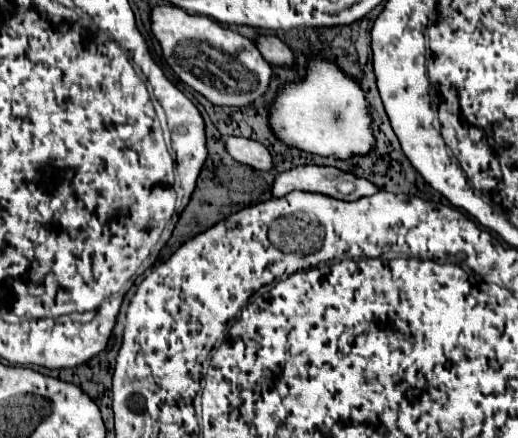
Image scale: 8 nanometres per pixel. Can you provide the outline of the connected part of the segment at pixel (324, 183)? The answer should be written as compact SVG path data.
M297 166L293 170L281 172L273 184L273 196L285 196L293 190L319 192L339 200L359 200L361 196L371 196L379 192L379 186L359 178L351 172L343 172L335 166Z

